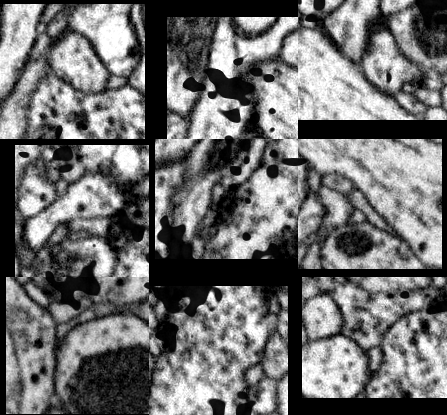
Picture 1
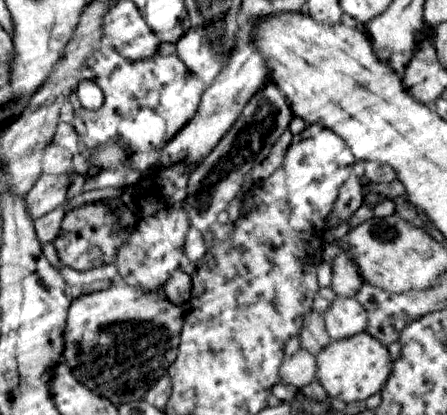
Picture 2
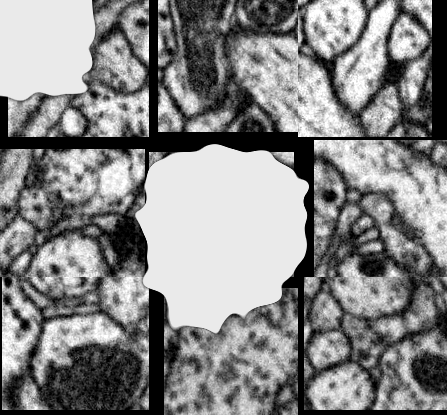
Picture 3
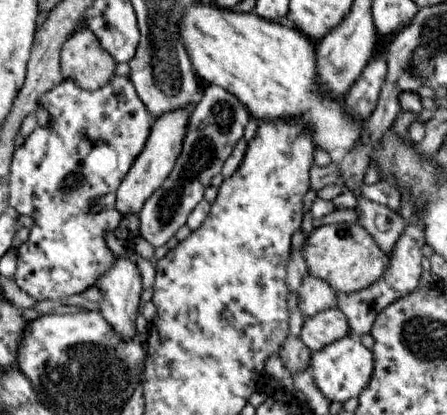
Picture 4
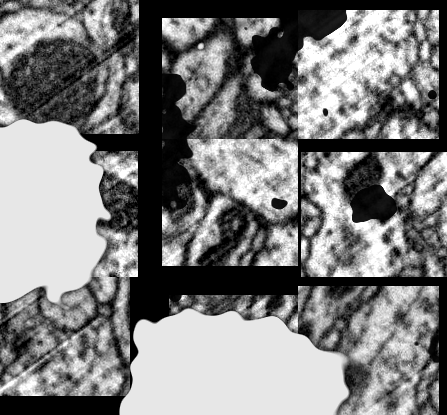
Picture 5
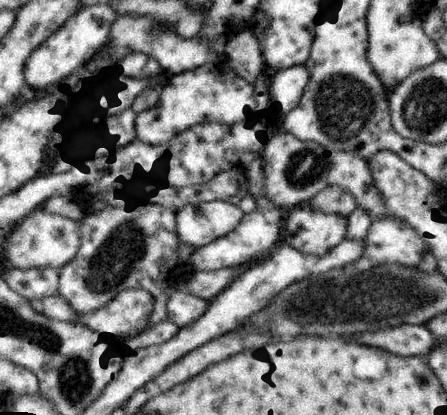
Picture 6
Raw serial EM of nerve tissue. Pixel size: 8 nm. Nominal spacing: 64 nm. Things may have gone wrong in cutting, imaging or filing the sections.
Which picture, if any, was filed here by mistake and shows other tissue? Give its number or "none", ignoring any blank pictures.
6

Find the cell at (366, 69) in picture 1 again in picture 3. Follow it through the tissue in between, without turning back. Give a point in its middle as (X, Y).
(384, 110)

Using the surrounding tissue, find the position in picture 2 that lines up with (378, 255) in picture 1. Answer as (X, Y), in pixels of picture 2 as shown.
(411, 247)

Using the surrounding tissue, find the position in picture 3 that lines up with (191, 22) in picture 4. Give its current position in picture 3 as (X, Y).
(229, 36)

